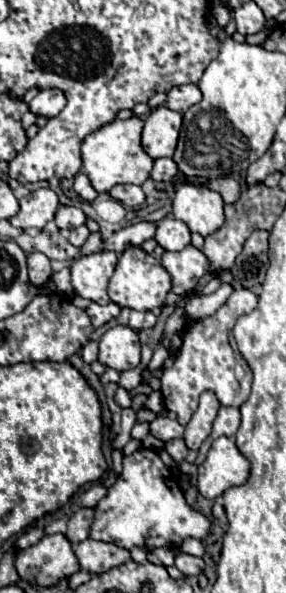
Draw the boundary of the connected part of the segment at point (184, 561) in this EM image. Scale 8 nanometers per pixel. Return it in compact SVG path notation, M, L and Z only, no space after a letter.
M181 553L181 555L175 557L175 567L177 567L183 575L199 575L199 573L203 571L205 563L203 563L201 557L193 557L193 555Z

